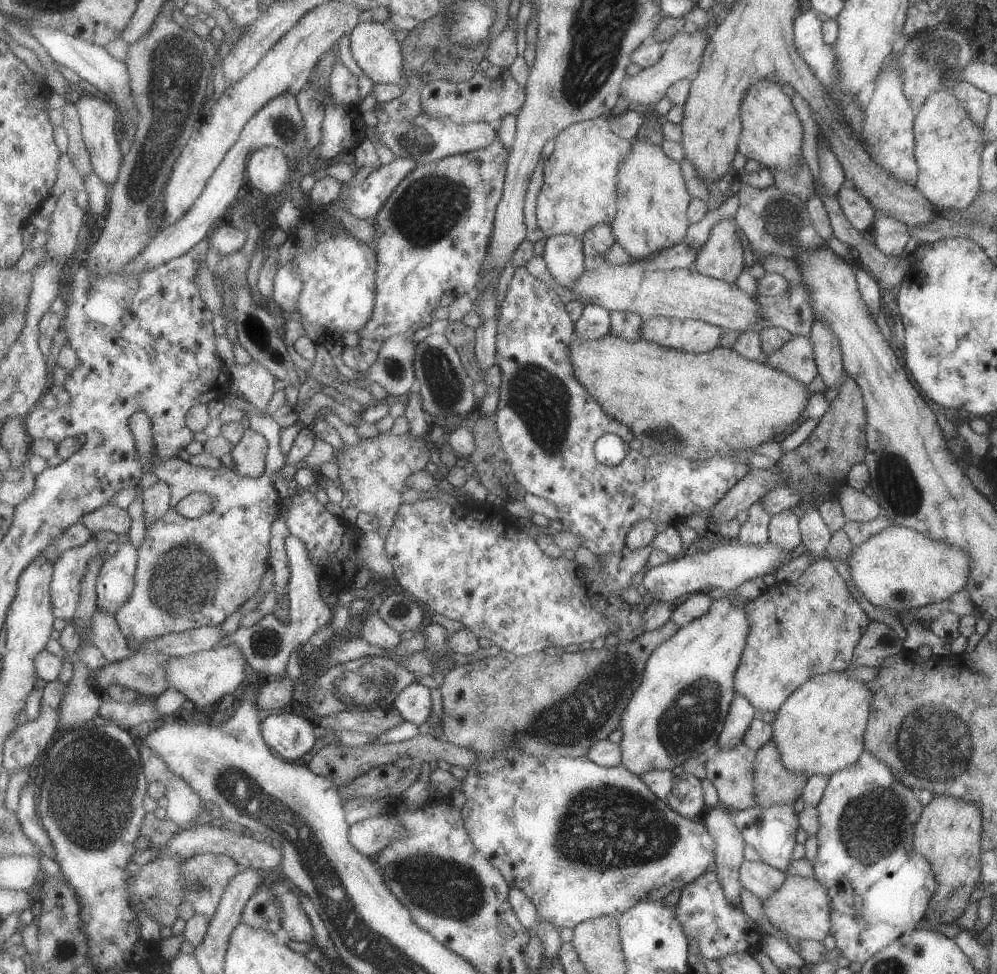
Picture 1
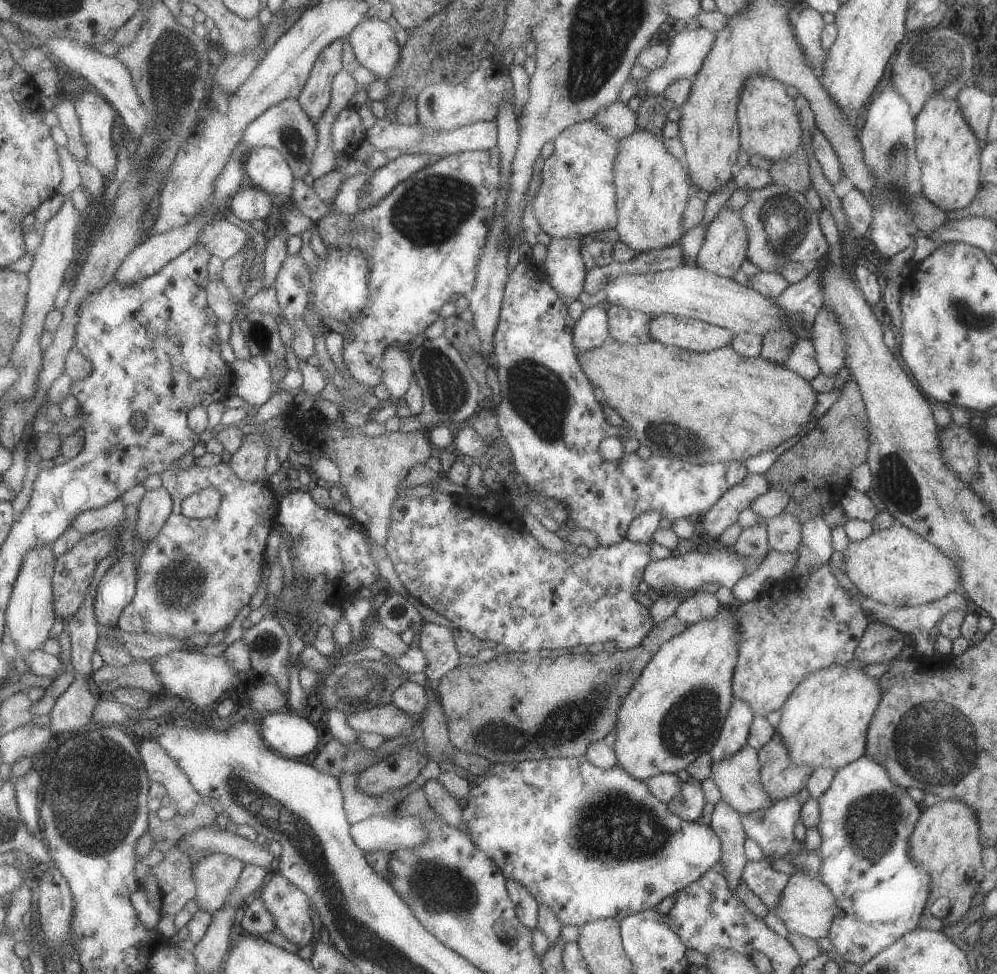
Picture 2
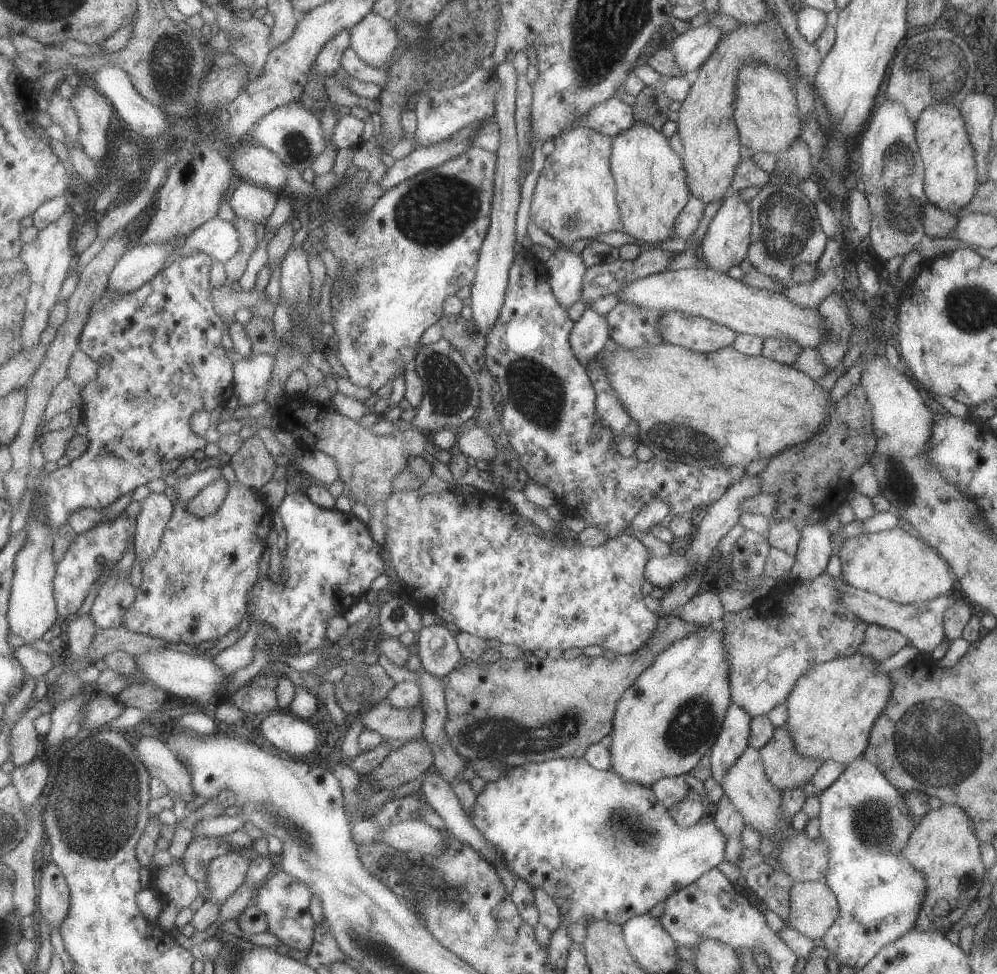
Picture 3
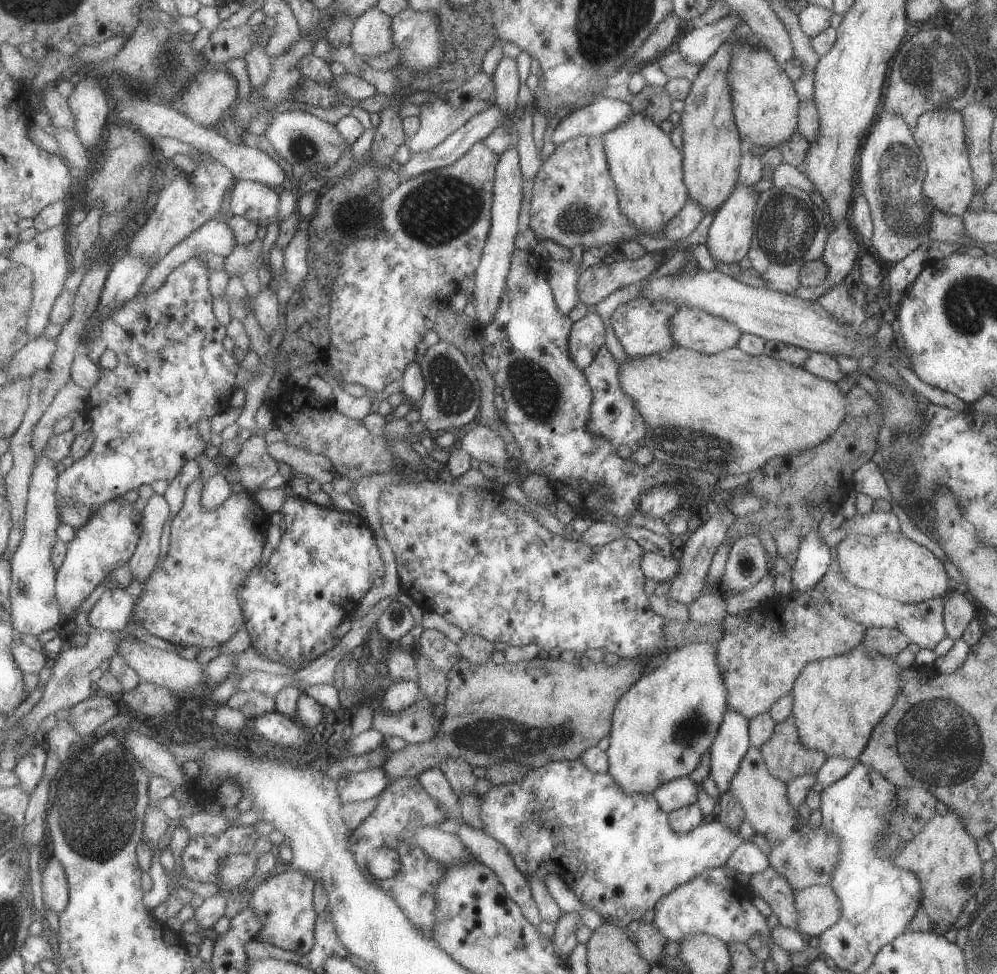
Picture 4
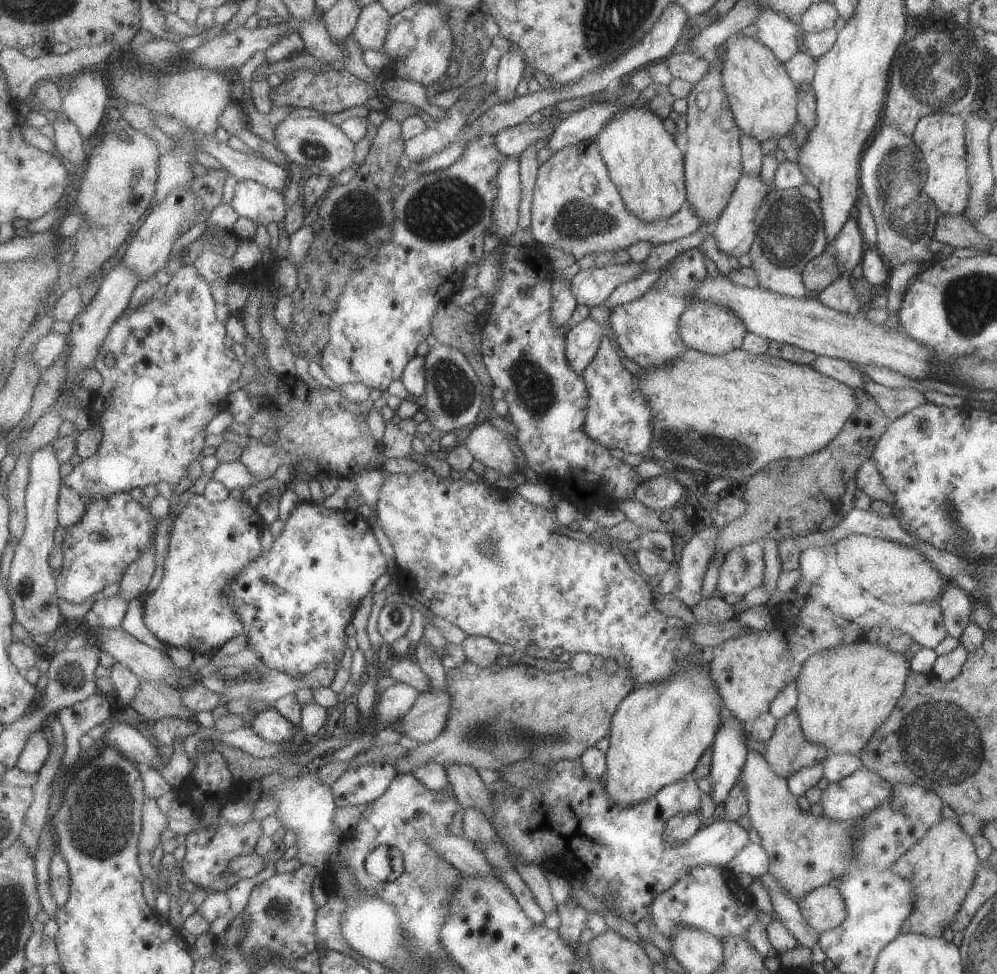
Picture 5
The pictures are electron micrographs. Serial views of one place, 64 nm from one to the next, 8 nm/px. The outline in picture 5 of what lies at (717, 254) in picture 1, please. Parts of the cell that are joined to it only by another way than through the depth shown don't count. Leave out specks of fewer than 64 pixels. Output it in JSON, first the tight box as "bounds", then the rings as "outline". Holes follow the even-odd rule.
{"bounds":[710,174,777,259],"outline":[[[742,174],[739,177],[729,202],[711,226],[710,232],[714,236],[714,242],[717,243],[720,251],[736,259],[748,252],[751,243],[754,241],[756,229],[754,218],[757,209],[761,206],[765,195],[775,189],[777,188],[773,183],[765,184],[759,175]]]}

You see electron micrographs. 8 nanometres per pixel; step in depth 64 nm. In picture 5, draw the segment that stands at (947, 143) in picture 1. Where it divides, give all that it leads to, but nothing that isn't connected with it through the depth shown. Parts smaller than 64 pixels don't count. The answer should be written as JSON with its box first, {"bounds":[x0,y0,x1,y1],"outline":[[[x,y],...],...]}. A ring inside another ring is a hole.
{"bounds":[912,111,969,215],"outline":[[[935,111],[921,117],[912,132],[913,142],[921,152],[926,166],[924,194],[933,202],[939,215],[961,215],[969,196],[968,172],[966,171],[965,123],[960,114]]]}

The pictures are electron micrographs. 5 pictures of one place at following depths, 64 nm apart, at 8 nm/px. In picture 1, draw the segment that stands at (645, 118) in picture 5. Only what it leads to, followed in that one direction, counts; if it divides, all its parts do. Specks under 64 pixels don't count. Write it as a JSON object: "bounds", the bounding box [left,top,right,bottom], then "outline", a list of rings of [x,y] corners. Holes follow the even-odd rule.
{"bounds":[610,139,692,262],"outline":[[[633,139],[629,154],[619,164],[616,186],[616,212],[610,228],[614,243],[621,246],[633,262],[685,241],[690,224],[686,211],[692,199],[685,188],[679,163],[667,158],[659,145]]]}

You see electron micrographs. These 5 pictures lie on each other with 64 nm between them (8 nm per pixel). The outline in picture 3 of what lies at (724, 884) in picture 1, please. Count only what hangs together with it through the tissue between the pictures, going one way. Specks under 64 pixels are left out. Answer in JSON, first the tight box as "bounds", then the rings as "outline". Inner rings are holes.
{"bounds":[713,796,746,866],"outline":[[[722,796],[715,805],[713,824],[717,826],[717,830],[720,830],[723,838],[725,838],[723,860],[732,866],[737,866],[742,847],[740,835],[746,825],[741,814],[731,806],[725,796]]]}

